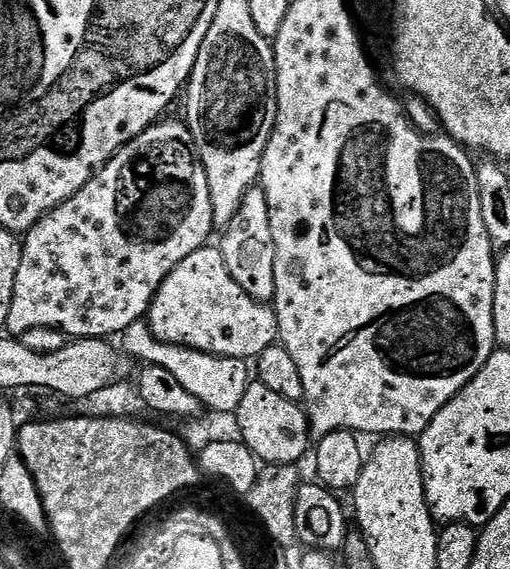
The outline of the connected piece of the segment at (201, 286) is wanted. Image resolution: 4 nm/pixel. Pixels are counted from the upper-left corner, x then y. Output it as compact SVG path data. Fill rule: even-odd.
M215 244L203 246L193 256L185 256L169 272L151 302L149 325L156 337L171 345L244 360L258 358L265 348L276 345L279 337L274 309L241 292Z

